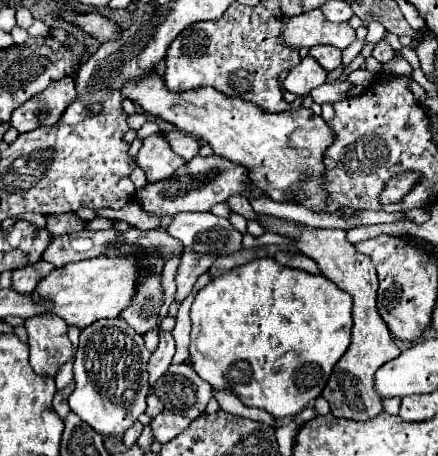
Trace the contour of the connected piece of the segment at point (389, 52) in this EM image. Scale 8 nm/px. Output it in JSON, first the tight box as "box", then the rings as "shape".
{"box":[373,39,395,63],"shape":[[[381,39],[375,49],[373,49],[373,57],[379,61],[379,63],[389,63],[393,57],[395,57],[395,51],[391,49],[391,45],[387,43],[387,39]]]}

